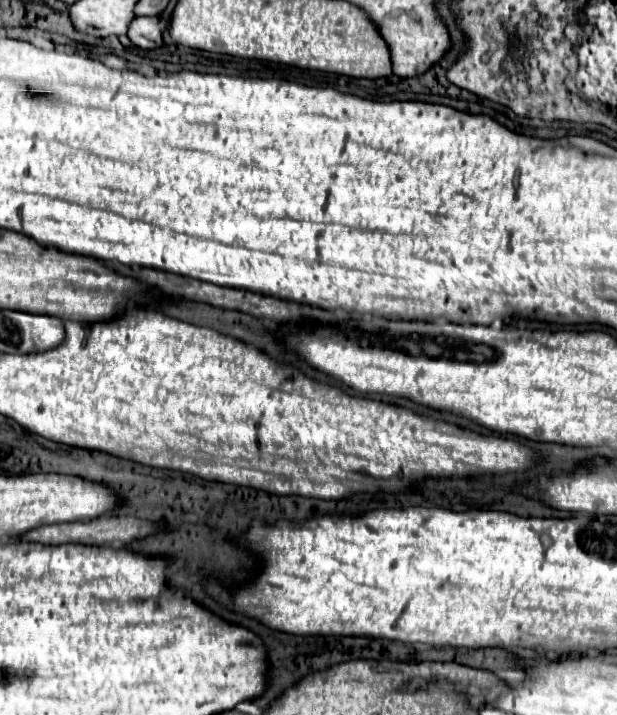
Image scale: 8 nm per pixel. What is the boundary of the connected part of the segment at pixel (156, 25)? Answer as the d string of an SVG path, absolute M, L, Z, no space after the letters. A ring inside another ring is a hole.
M136 17L128 31L128 37L134 45L142 49L156 49L162 47L162 27L160 17Z

